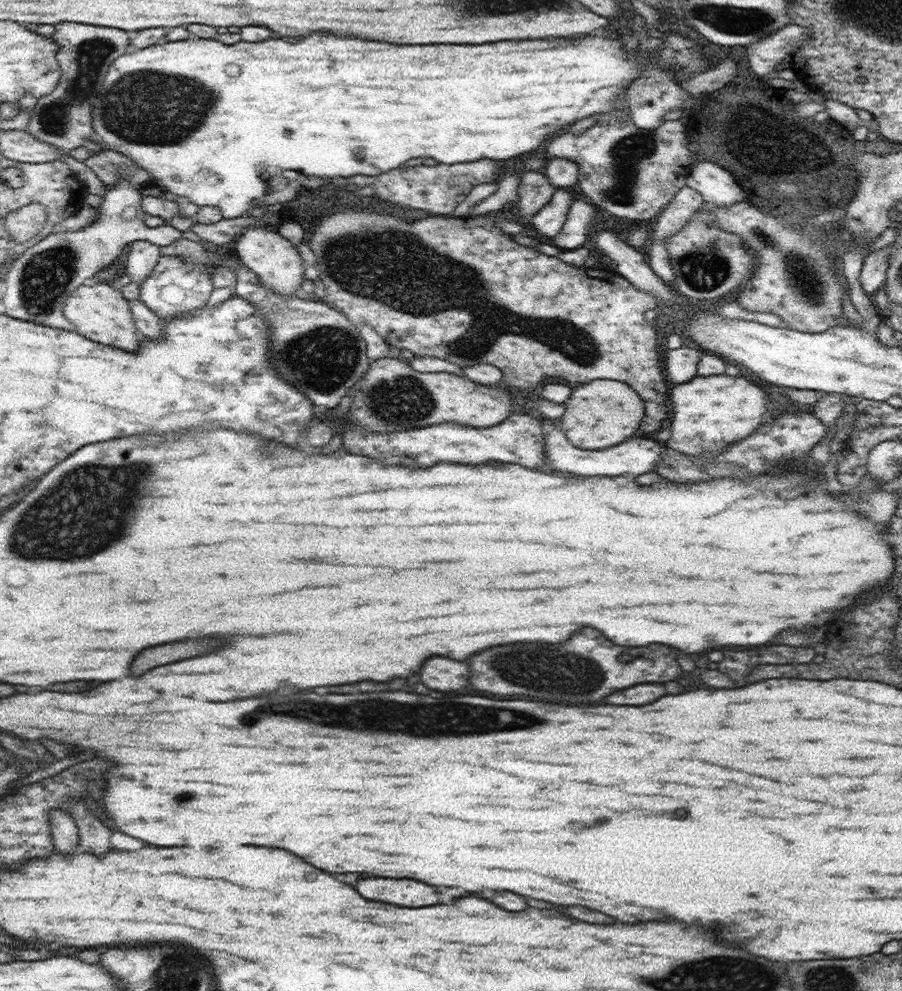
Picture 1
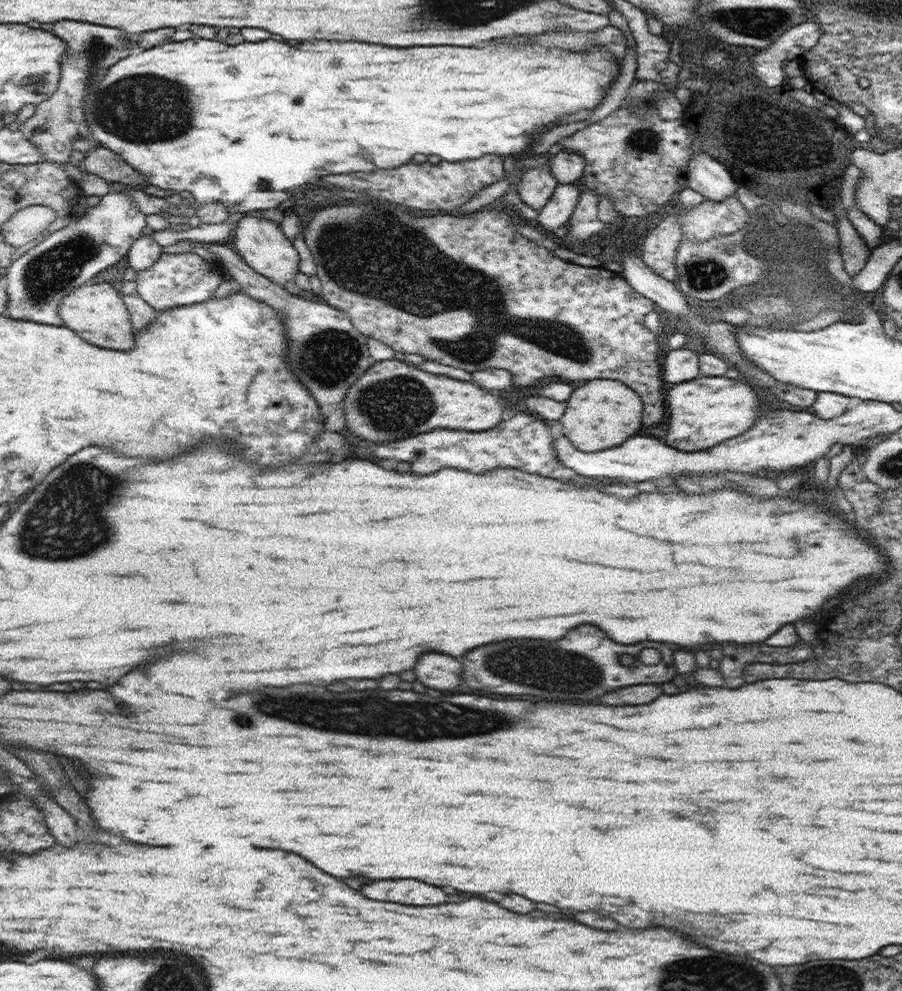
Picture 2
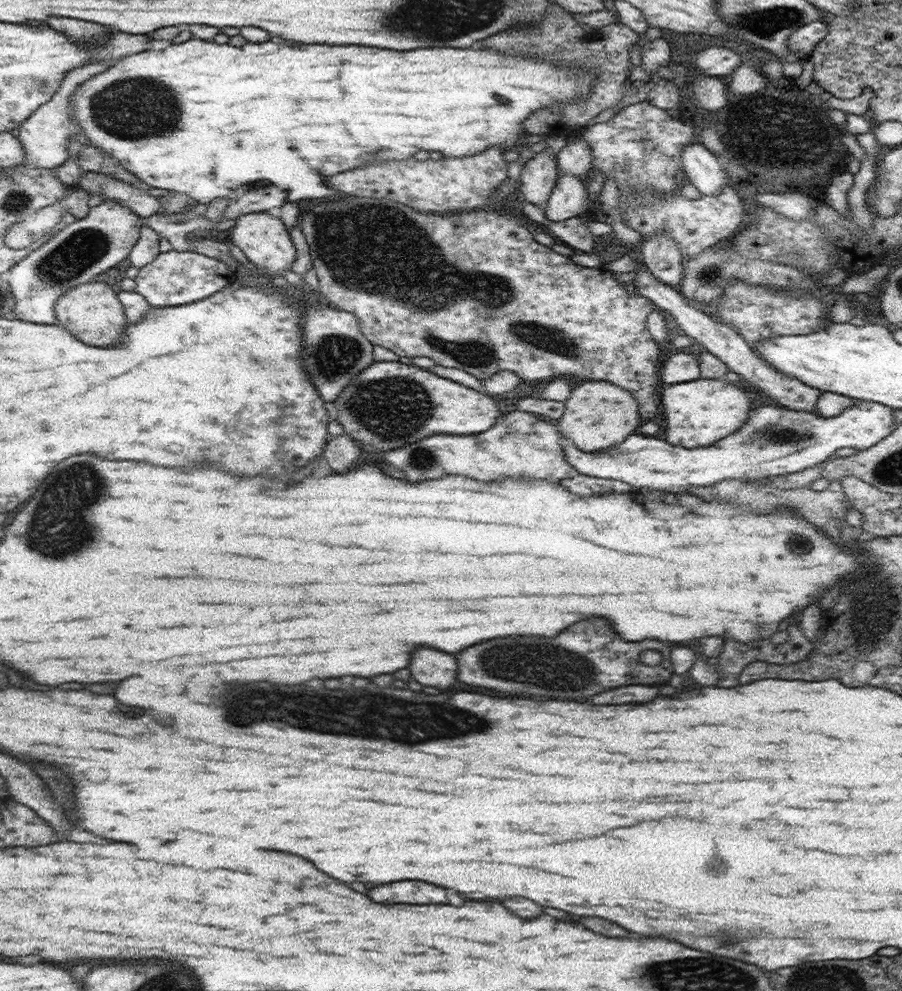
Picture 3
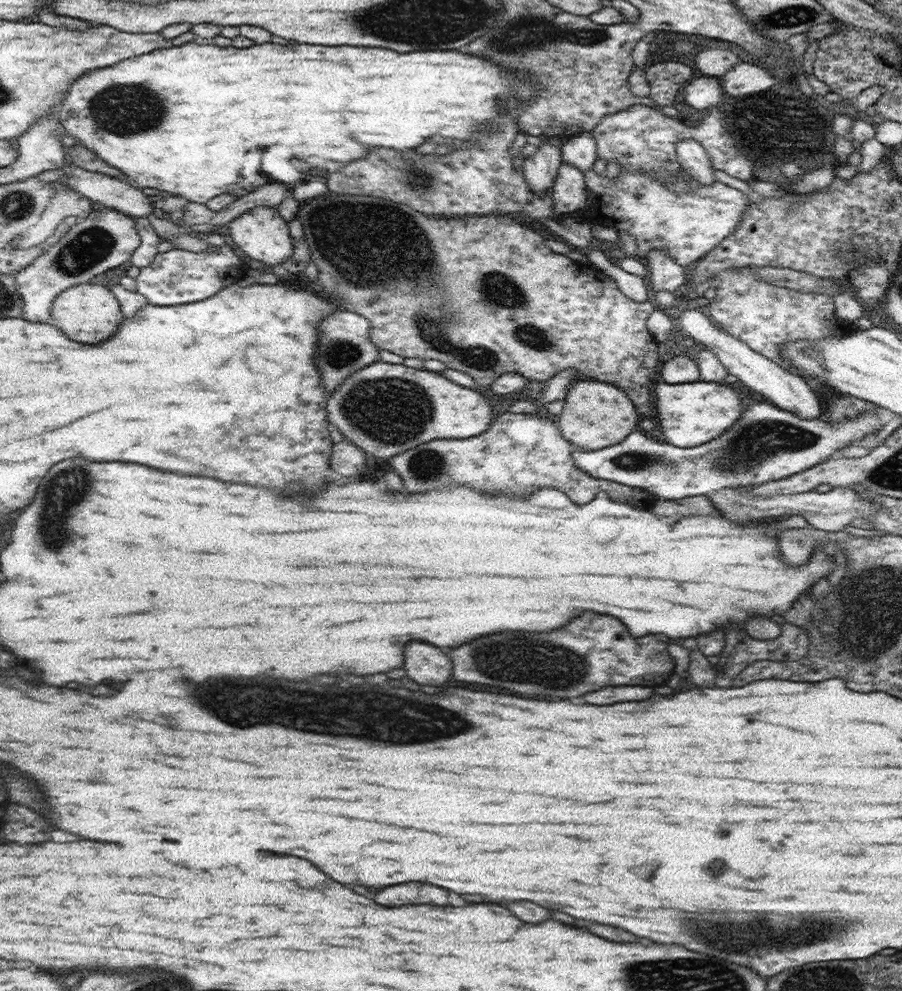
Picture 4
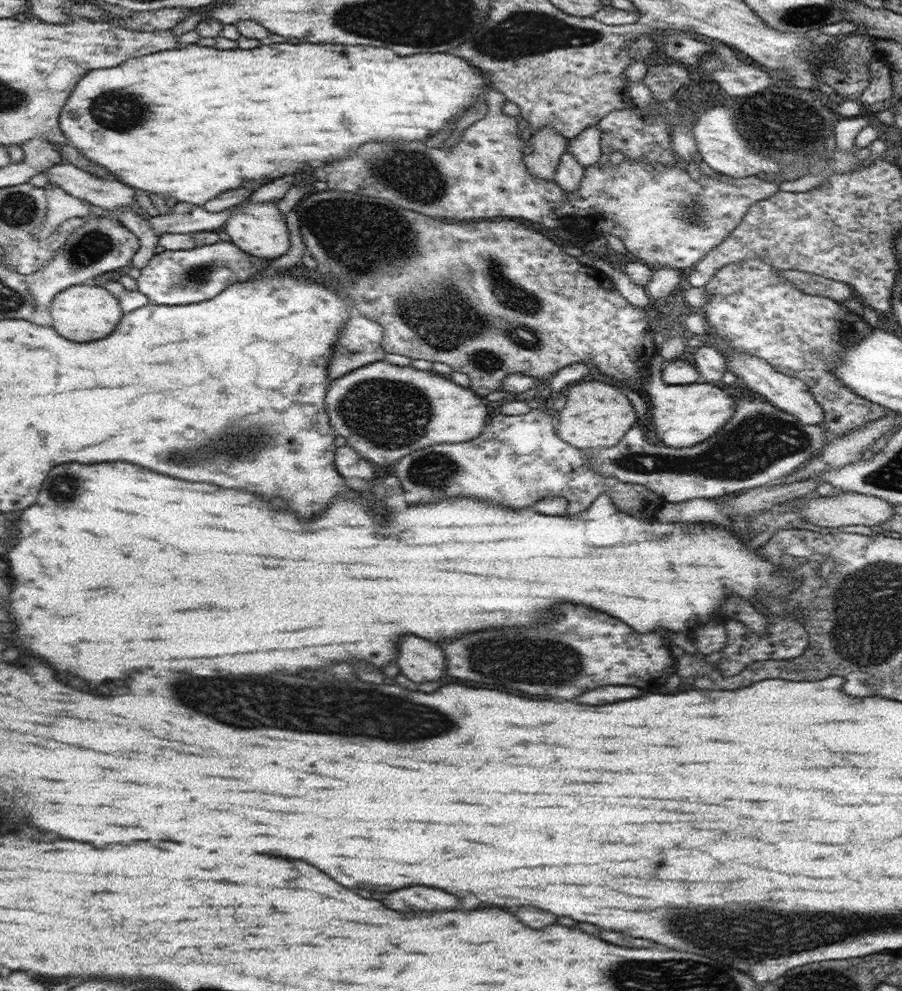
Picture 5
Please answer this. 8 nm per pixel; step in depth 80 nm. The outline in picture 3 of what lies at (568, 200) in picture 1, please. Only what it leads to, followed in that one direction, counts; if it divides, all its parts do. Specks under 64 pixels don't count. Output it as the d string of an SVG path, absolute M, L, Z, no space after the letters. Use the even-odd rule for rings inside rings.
M566 173L559 175L544 212L548 220L560 222L585 214L588 205L592 203L580 177Z

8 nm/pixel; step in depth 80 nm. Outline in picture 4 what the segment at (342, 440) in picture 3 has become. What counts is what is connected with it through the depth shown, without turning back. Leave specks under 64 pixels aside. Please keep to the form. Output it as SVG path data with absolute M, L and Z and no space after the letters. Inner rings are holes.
M347 439L338 443L333 443L332 470L340 472L342 476L354 476L354 474L364 474L368 468L366 465L367 453L359 446Z

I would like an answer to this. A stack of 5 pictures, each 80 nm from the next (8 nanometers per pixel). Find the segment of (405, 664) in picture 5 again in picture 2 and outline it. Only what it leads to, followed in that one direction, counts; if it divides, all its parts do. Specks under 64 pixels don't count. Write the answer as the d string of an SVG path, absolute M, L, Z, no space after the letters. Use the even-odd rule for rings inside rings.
M438 652L422 654L414 672L424 686L436 690L450 690L462 682L462 664L452 656Z

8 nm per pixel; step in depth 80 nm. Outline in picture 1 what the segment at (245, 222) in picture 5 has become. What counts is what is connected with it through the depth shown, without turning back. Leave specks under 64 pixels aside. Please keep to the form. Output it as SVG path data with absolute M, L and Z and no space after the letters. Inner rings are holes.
M249 226L236 242L236 252L239 262L247 266L271 291L289 297L296 294L305 279L303 260L297 248L284 238L278 230L268 227Z

